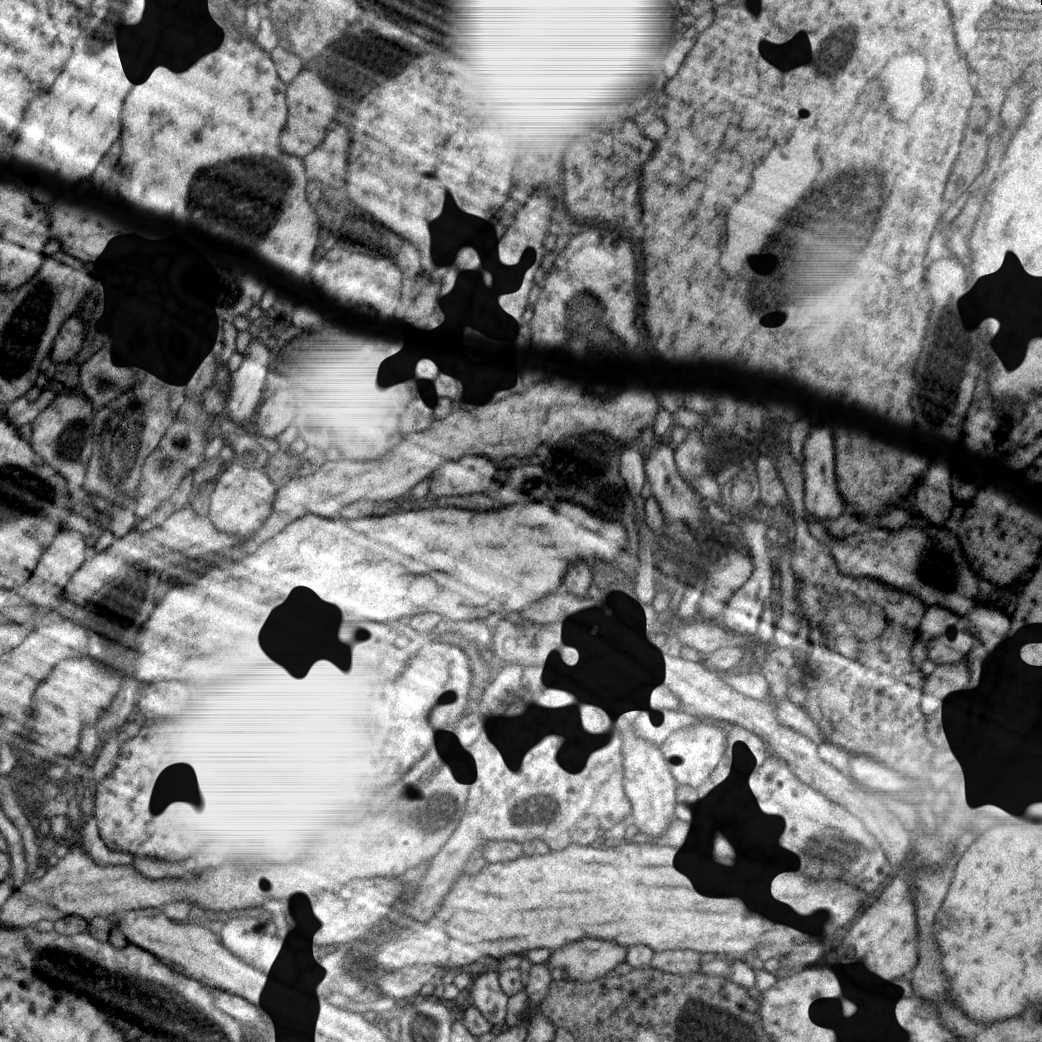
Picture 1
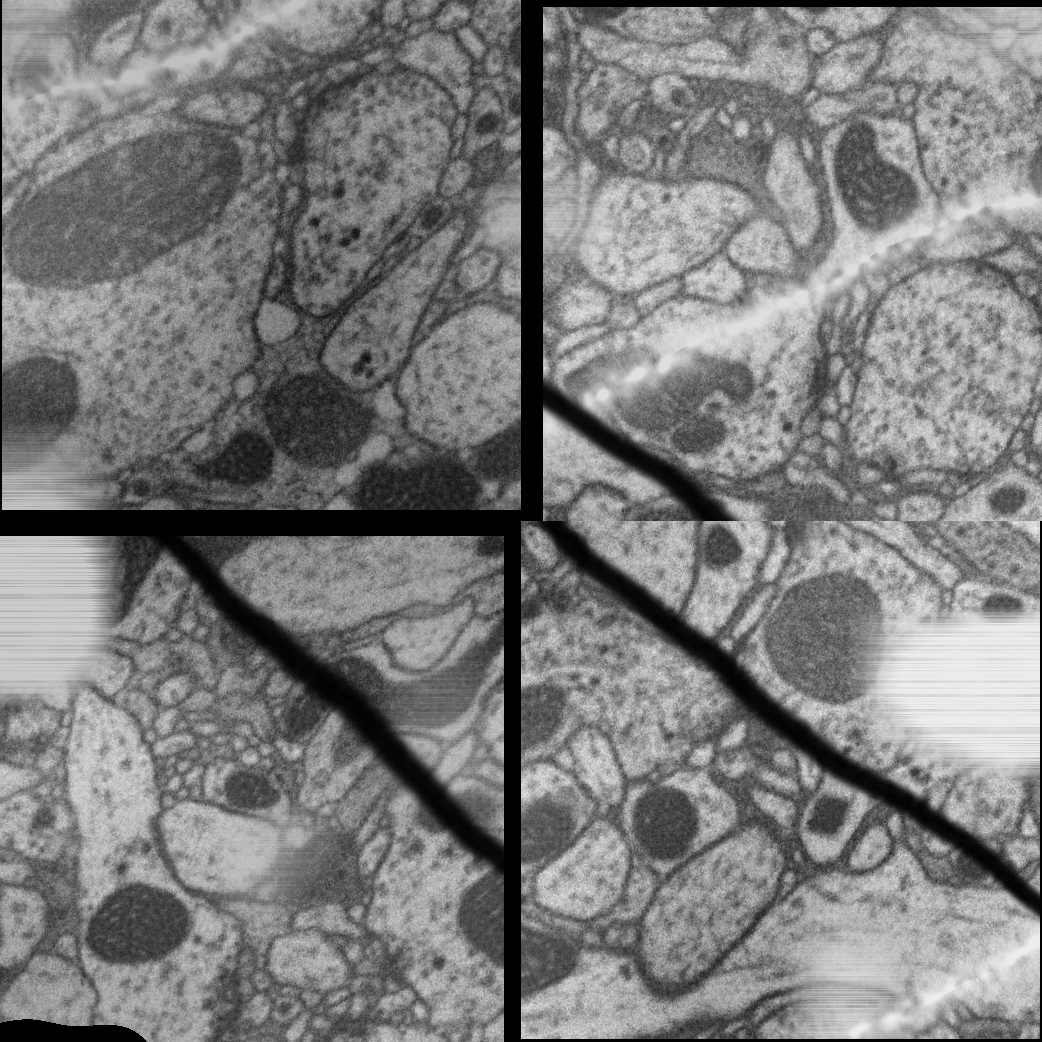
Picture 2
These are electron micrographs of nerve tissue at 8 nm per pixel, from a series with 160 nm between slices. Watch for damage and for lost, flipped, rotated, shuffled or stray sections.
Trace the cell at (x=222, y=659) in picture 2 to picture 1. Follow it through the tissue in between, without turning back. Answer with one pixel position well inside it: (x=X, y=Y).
(x=280, y=468)

